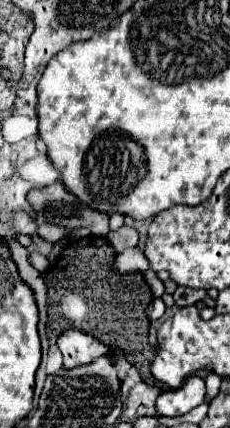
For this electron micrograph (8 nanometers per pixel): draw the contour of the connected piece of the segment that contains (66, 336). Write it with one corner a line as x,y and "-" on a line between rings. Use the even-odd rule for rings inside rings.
65,330
58,336
58,348
64,358
64,368
78,368
92,364
96,358
108,354
108,348
96,338
80,330

